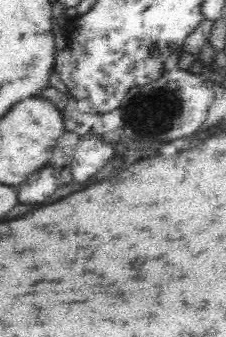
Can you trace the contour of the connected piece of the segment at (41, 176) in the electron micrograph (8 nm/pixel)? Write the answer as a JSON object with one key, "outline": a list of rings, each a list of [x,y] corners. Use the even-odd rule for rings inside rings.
{"outline":[[[51,168],[39,170],[33,176],[29,176],[21,186],[19,186],[19,202],[21,204],[39,204],[47,200],[53,192],[57,190],[57,178]]]}

